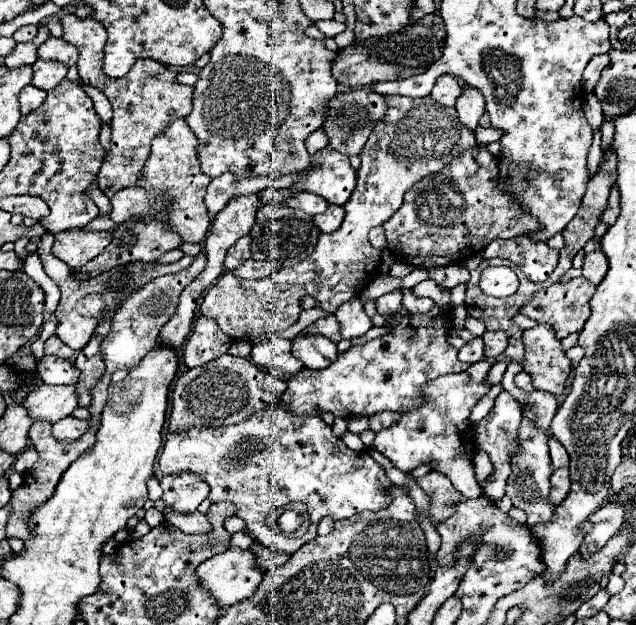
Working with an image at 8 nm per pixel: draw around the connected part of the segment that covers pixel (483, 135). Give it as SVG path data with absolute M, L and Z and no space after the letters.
M477 126L475 128L475 134L477 134L477 144L489 144L489 142L495 142L495 140L499 140L501 138L501 130L497 130L497 128L483 128L483 126Z

